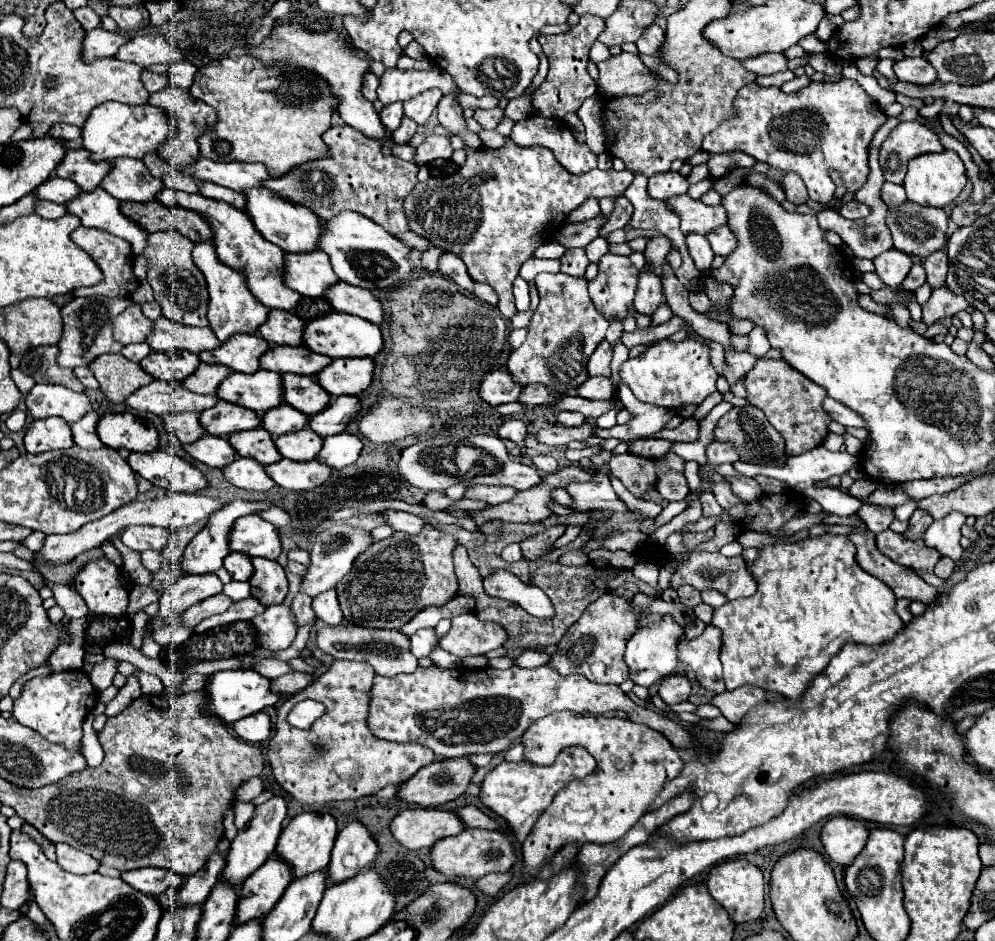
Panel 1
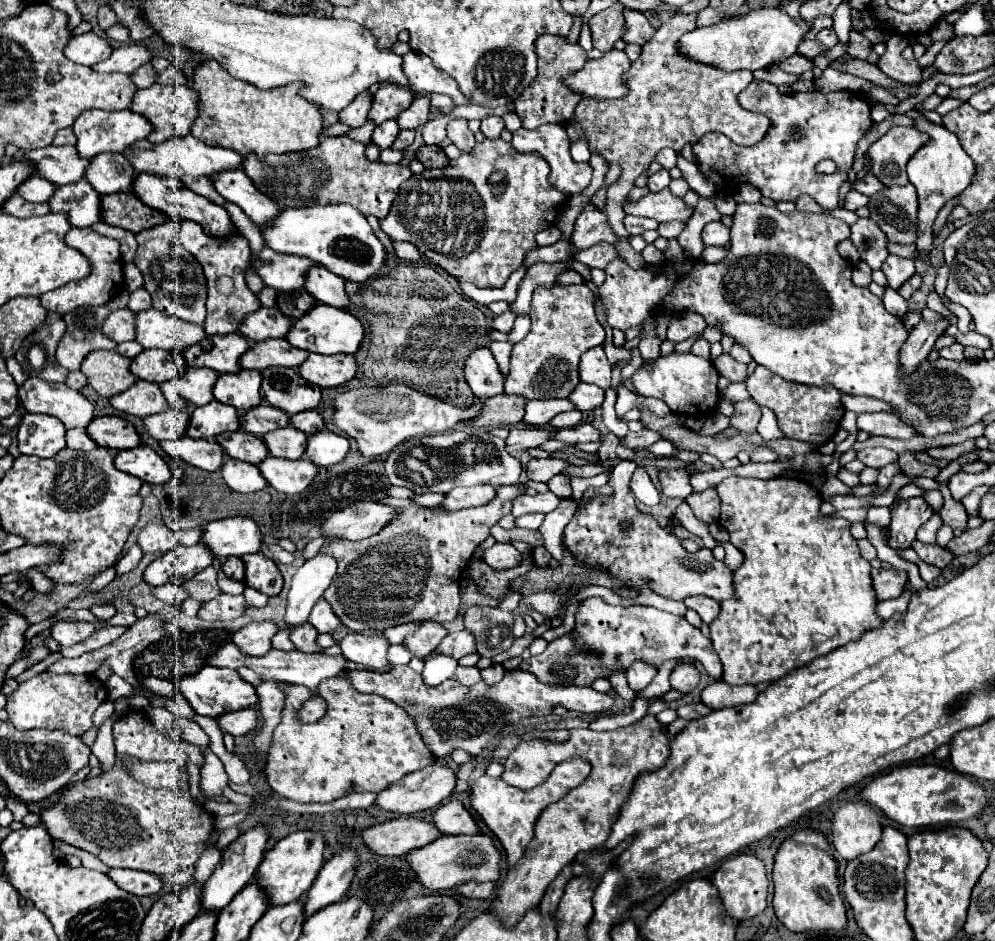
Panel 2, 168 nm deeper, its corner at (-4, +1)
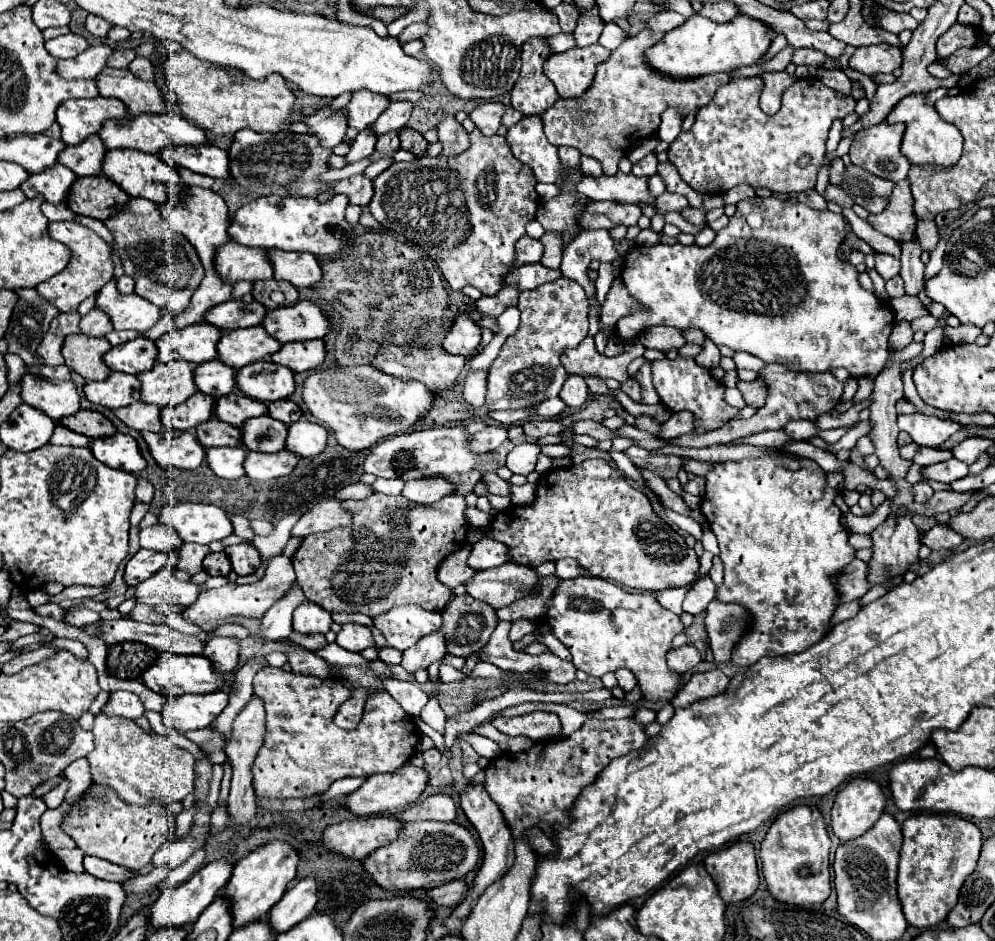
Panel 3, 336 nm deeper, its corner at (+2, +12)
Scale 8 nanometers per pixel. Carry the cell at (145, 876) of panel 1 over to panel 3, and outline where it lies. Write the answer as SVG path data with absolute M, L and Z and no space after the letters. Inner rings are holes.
M94 856L84 858L84 870L90 872L92 876L98 876L102 880L112 880L112 882L126 882L126 880L138 876L130 868L124 868L124 866L112 864L112 862L102 860L102 858L94 858Z

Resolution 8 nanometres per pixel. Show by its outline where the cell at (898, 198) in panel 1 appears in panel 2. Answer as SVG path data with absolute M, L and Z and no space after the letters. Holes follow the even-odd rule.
M866 173L862 179L856 179L852 183L852 189L858 191L858 193L864 193L864 195L876 195L884 185L870 173Z

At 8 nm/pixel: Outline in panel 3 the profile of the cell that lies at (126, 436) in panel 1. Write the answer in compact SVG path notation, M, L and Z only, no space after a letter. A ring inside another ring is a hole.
M80 410L74 416L66 416L66 420L60 420L60 424L90 438L106 438L118 432L116 426L96 410Z

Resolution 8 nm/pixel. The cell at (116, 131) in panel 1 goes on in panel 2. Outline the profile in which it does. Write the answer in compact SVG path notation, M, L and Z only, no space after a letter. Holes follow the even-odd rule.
M90 109L78 115L78 119L72 125L74 135L78 139L76 149L78 155L84 159L92 159L98 153L104 151L112 151L112 153L122 153L126 151L134 141L138 139L146 139L148 133L152 131L150 123L146 123L146 119L142 115L132 113L130 109L124 111L100 111L100 109Z

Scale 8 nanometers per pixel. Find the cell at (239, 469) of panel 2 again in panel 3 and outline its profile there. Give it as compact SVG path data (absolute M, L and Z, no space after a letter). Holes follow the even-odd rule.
M210 448L206 450L206 462L216 476L226 480L238 480L244 476L246 448Z

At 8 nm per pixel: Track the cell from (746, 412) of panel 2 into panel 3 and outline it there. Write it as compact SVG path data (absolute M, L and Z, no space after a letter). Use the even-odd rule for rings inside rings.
M756 380L754 382L738 382L736 388L742 392L742 398L748 406L752 408L762 408L764 400L766 400L766 388L762 388L762 384L758 384Z

